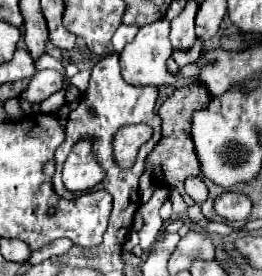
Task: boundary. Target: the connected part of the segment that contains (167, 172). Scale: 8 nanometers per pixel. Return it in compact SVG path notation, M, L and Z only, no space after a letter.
M193 84L193 86L185 86L185 88L177 88L165 102L163 106L159 108L159 116L163 120L163 140L155 146L155 150L147 156L147 168L153 172L155 180L165 184L165 186L173 186L181 192L183 200L187 202L187 206L193 206L193 198L189 198L185 194L185 178L189 176L197 176L197 178L203 178L207 188L209 188L209 198L205 204L201 204L201 212L205 218L211 218L211 220L217 220L215 216L215 208L213 208L213 200L215 196L221 192L217 184L211 184L205 176L199 174L199 166L197 166L197 158L195 158L195 150L193 150L193 140L189 138L189 126L191 126L191 114L195 108L199 106L205 106L205 102L209 102L209 90L203 86L203 84Z

